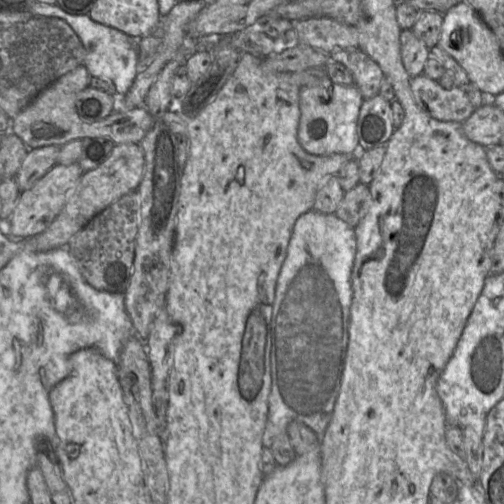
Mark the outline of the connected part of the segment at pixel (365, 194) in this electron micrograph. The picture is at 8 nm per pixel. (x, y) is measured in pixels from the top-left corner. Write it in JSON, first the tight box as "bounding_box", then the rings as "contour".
{"bounding_box":[335,183,370,227],"contour":[[[358,183],[344,193],[343,199],[335,214],[351,227],[359,224],[370,204],[370,189],[367,184]]]}

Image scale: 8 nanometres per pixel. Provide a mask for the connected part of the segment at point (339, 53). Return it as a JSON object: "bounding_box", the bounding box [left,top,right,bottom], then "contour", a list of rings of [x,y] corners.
{"bounding_box":[330,47,384,100],"contour":[[[359,47],[335,49],[330,58],[350,70],[364,100],[379,94],[384,73],[379,64]]]}

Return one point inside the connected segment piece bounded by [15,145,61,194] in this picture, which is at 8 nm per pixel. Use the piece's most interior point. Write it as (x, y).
(38, 161)

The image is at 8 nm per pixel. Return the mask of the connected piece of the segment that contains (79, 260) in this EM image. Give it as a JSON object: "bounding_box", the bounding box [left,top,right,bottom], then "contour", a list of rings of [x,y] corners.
{"bounding_box":[67,190,140,293],"contour":[[[134,190],[94,216],[71,237],[67,249],[88,284],[95,289],[124,293],[133,273],[135,243],[140,219],[140,194]]]}

